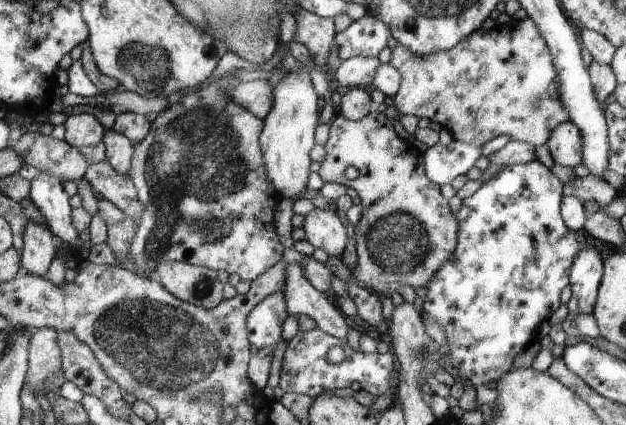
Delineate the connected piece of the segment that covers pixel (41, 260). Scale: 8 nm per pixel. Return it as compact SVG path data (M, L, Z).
M28 221L23 232L22 271L46 276L54 257L59 254L60 239L51 233L48 226Z

